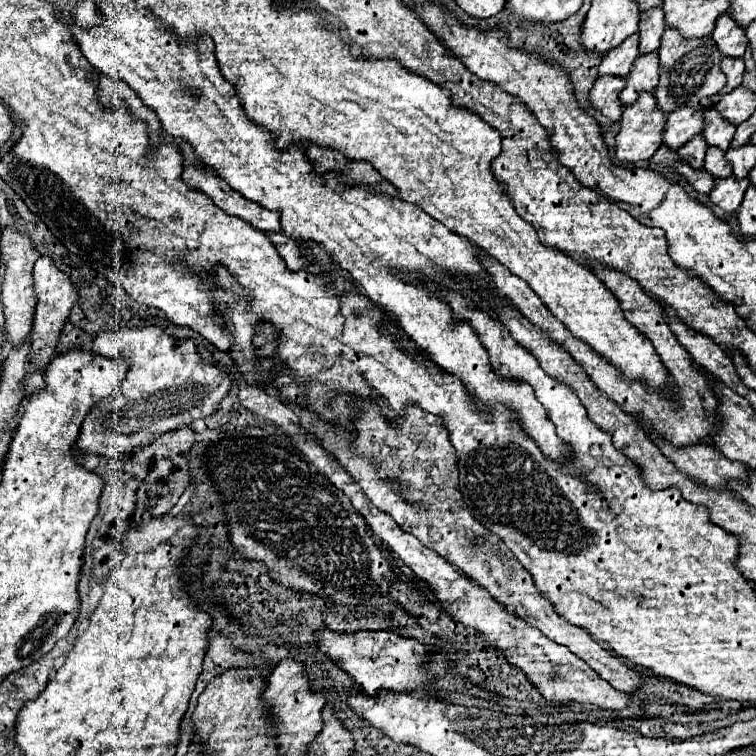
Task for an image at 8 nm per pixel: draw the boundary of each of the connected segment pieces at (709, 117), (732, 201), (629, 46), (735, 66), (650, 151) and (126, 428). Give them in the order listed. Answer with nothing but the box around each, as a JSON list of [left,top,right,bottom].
[[703,108,735,152],[709,176,749,214],[599,34,639,78],[721,58,745,94],[615,92,667,162],[77,326,231,458]]

